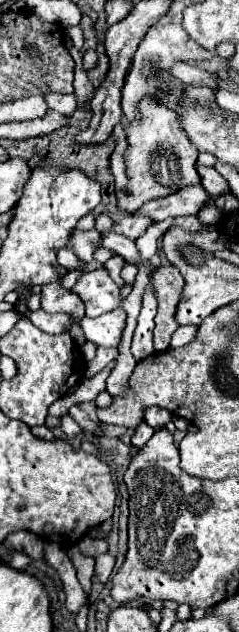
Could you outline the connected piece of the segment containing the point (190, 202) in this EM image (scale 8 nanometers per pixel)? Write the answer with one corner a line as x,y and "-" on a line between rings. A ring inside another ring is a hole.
201,185
183,187
181,191
175,191
173,195
167,195
163,199
153,199
145,203
139,211
143,215
149,215
153,221
163,221
169,217
183,217
183,215
197,215
197,211
209,201
209,195

